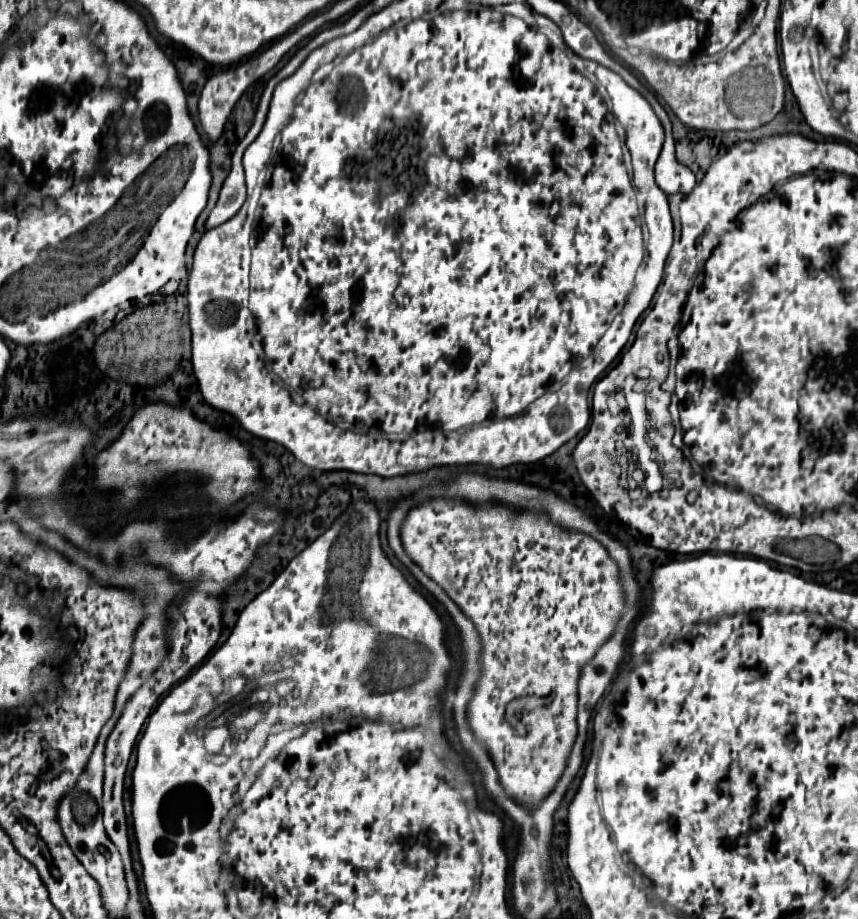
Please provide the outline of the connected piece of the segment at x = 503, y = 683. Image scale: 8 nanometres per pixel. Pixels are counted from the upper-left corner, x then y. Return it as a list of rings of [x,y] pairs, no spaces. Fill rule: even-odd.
[[[432,500],[428,504],[422,504],[418,508],[412,508],[406,516],[406,520],[402,522],[402,542],[406,552],[416,560],[416,564],[434,580],[438,582],[448,594],[450,598],[462,608],[462,612],[476,624],[480,638],[482,638],[482,678],[476,686],[476,694],[470,702],[468,708],[468,720],[472,726],[472,732],[478,736],[478,740],[482,740],[482,744],[490,750],[492,760],[496,764],[498,776],[502,786],[506,788],[506,792],[510,792],[510,796],[520,802],[524,808],[534,810],[554,788],[554,784],[558,782],[558,776],[562,776],[564,768],[566,768],[566,760],[570,754],[570,748],[576,740],[576,704],[578,704],[578,672],[582,670],[582,664],[586,664],[586,660],[590,660],[590,656],[594,656],[594,652],[600,648],[602,642],[606,642],[612,634],[614,634],[614,624],[618,624],[618,616],[622,614],[624,608],[624,592],[620,588],[620,578],[618,578],[618,566],[612,562],[612,558],[608,556],[608,552],[602,548],[602,544],[598,544],[594,538],[586,536],[586,534],[576,534],[576,532],[568,532],[562,530],[560,526],[552,524],[548,518],[544,518],[538,512],[526,512],[522,516],[512,516],[510,510],[500,508],[496,504],[492,506],[482,506],[482,508],[474,508],[472,504],[466,504],[462,500]],[[526,696],[536,696],[536,698],[548,698],[550,702],[544,708],[536,708],[534,712],[529,713],[516,724],[508,720],[508,704],[516,698],[526,698]]]

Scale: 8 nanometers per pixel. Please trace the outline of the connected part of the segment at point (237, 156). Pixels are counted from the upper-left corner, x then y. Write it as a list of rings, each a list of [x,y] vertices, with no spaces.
[[[242,148],[232,154],[232,170],[228,178],[224,180],[224,186],[220,190],[220,198],[214,206],[214,210],[208,216],[206,228],[216,228],[230,220],[244,204],[246,200],[246,184],[244,184],[244,168],[242,168]]]

